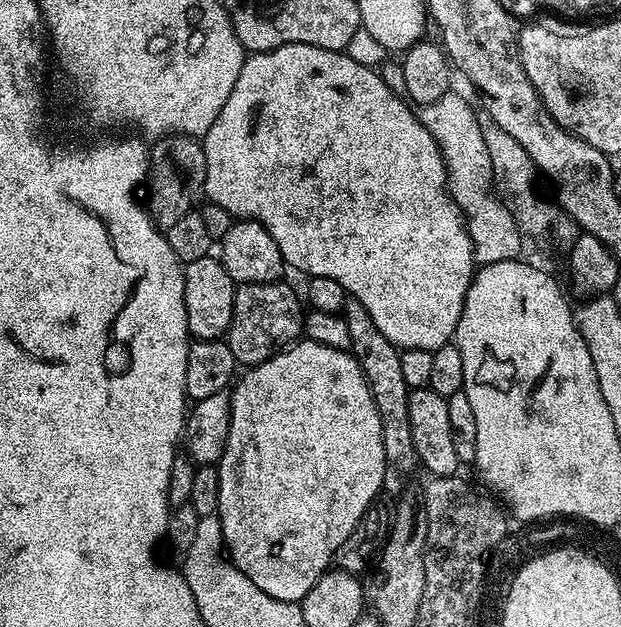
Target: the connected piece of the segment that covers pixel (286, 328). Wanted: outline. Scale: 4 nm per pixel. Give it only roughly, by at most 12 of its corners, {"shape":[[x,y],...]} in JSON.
{"shape":[[277,281],[237,286],[226,342],[241,368],[301,338],[306,307]]}

